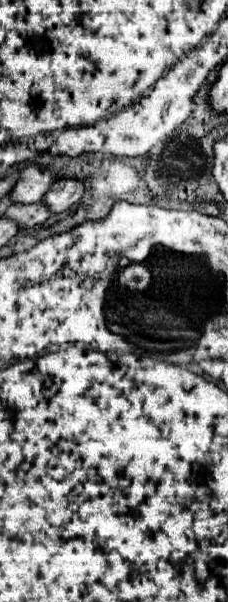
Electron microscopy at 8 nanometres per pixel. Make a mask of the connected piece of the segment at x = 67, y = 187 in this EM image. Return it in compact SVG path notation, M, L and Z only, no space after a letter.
M58 179L42 201L46 201L54 213L60 213L60 211L66 211L68 207L72 207L74 203L78 203L82 195L84 195L84 181Z

